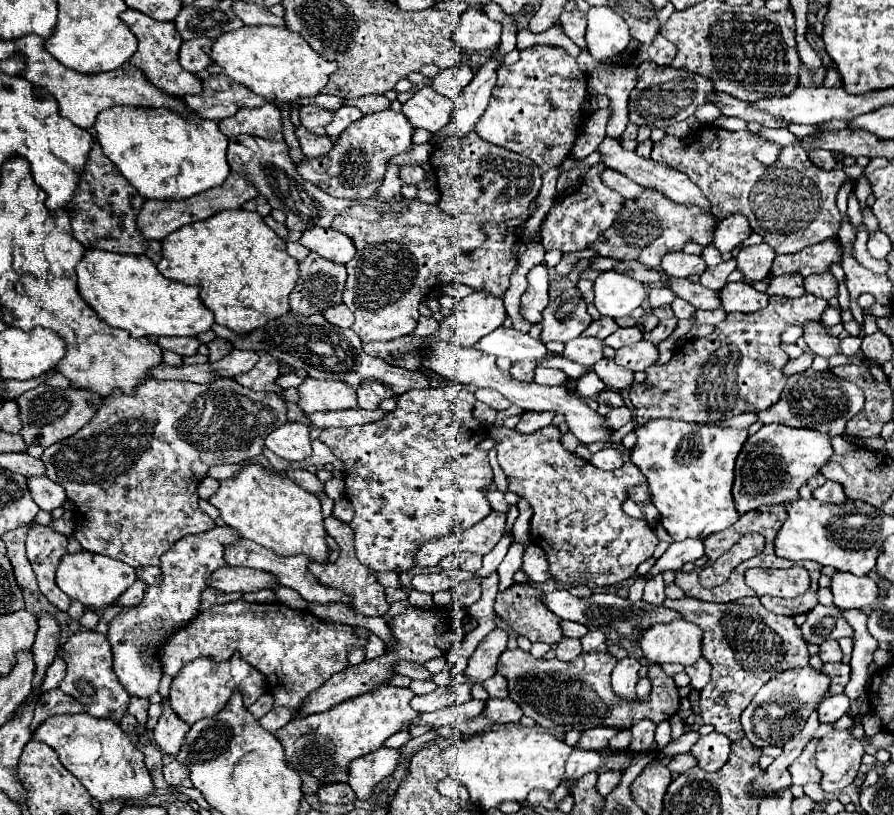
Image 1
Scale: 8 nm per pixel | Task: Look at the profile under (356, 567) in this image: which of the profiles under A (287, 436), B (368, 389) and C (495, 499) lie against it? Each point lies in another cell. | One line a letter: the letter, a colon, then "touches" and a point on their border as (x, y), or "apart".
A: apart
B: apart
C: apart

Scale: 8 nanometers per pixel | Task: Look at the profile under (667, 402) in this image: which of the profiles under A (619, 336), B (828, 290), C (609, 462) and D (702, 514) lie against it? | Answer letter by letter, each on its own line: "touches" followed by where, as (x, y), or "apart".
A: apart
B: touches (817, 296)
C: apart
D: touches (671, 419)

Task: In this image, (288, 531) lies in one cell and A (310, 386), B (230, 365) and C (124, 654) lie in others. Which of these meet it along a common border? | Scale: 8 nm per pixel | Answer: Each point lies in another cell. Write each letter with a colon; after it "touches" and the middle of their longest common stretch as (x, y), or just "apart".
A: apart
B: apart
C: touches (233, 529)

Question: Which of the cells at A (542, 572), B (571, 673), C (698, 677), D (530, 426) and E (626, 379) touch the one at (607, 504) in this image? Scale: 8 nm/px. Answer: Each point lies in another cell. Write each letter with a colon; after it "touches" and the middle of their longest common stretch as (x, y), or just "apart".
A: touches (545, 557)
B: apart
C: apart
D: touches (534, 431)
E: apart

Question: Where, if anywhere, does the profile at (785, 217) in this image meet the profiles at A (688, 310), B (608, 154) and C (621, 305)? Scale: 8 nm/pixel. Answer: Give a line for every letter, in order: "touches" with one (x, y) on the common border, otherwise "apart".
A: apart
B: touches (687, 177)
C: apart

